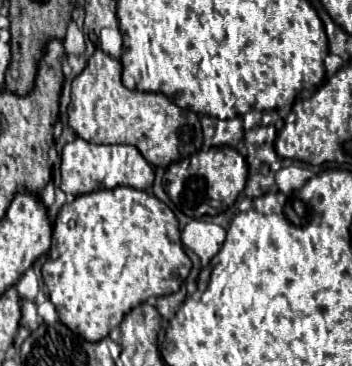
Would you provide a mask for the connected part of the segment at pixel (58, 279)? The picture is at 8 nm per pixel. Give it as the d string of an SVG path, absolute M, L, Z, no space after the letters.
M114 187L80 195L60 209L54 221L54 243L42 265L42 279L60 321L86 341L100 341L122 323L130 309L144 303L148 297L176 293L186 281L190 267L192 263L184 253L178 219L172 209L146 191Z

